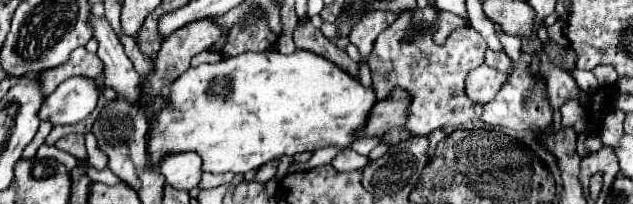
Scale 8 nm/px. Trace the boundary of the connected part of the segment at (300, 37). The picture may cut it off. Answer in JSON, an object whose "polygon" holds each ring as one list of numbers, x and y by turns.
{"polygon":[[309,20,299,24,293,32,293,40,295,46,301,50,309,50,315,52,317,56,323,56,327,60,331,60,333,64,337,64,341,70,345,70,349,76,359,78,359,64,353,62,345,50,337,48,329,38,325,38,321,34,321,30,317,30]]}

